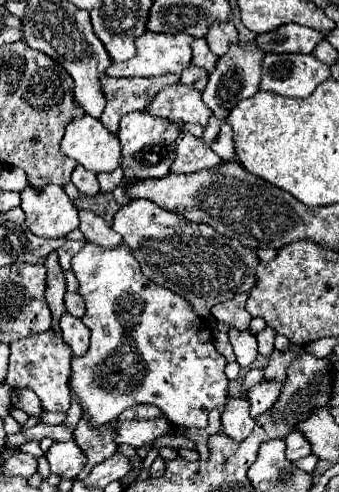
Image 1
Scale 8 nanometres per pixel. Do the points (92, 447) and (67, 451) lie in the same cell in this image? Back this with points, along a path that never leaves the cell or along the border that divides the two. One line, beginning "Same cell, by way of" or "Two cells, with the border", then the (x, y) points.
Two cells, with the border (74, 439), (86, 458), (84, 470), (77, 474), (76, 479)

